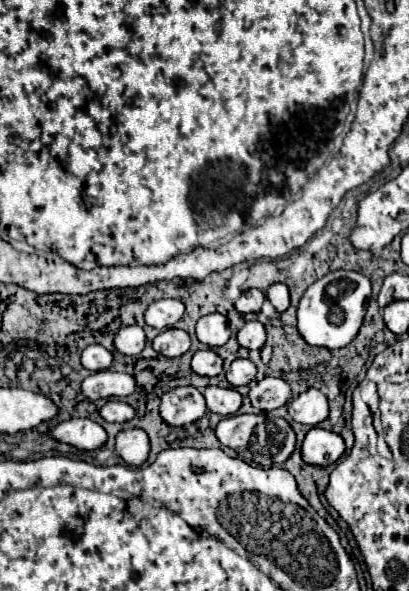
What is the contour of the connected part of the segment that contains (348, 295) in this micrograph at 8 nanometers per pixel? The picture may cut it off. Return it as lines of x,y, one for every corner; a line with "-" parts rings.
335,270
313,282
303,294
297,308
297,330
309,346
323,346
339,350
347,346
359,332
371,296
371,282
367,276
349,270

